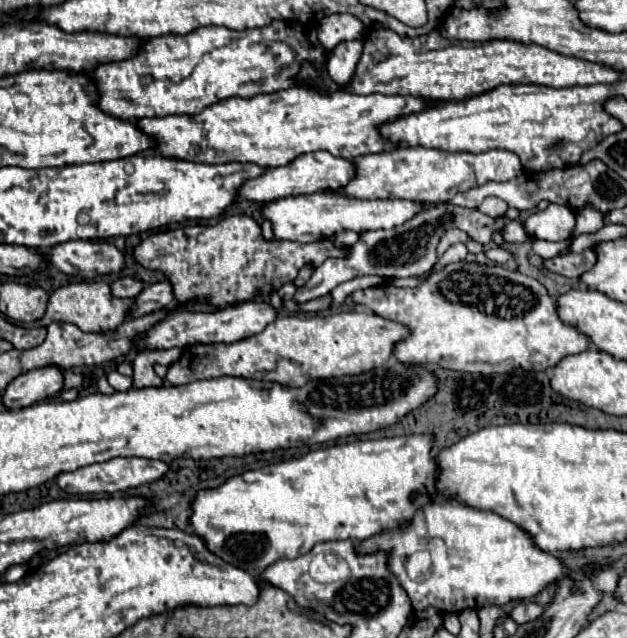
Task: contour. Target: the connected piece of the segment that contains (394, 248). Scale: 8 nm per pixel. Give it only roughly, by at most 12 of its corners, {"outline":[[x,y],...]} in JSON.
{"outline":[[452,203],[366,231],[296,289],[306,303],[362,275],[418,277],[440,237],[462,227],[488,245],[510,223]]}

